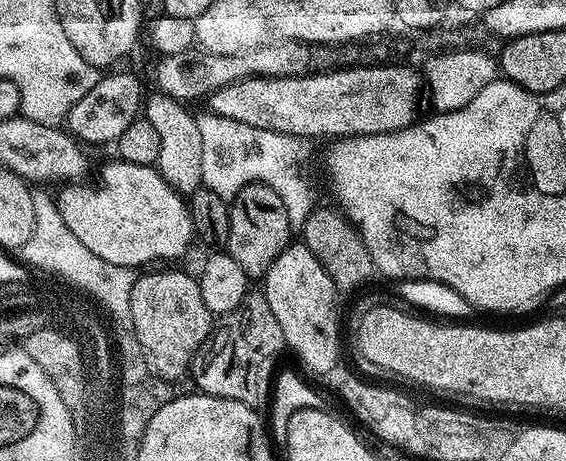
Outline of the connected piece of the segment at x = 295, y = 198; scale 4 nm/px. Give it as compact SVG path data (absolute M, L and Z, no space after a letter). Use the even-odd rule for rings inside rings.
M208 111L202 113L197 117L203 141L202 186L215 191L215 195L224 201L232 202L243 191L243 187L258 183L270 185L287 207L290 230L303 230L305 221L315 208L315 202L309 197L309 189L297 166L298 138L259 127L247 127L247 123L239 123Z

